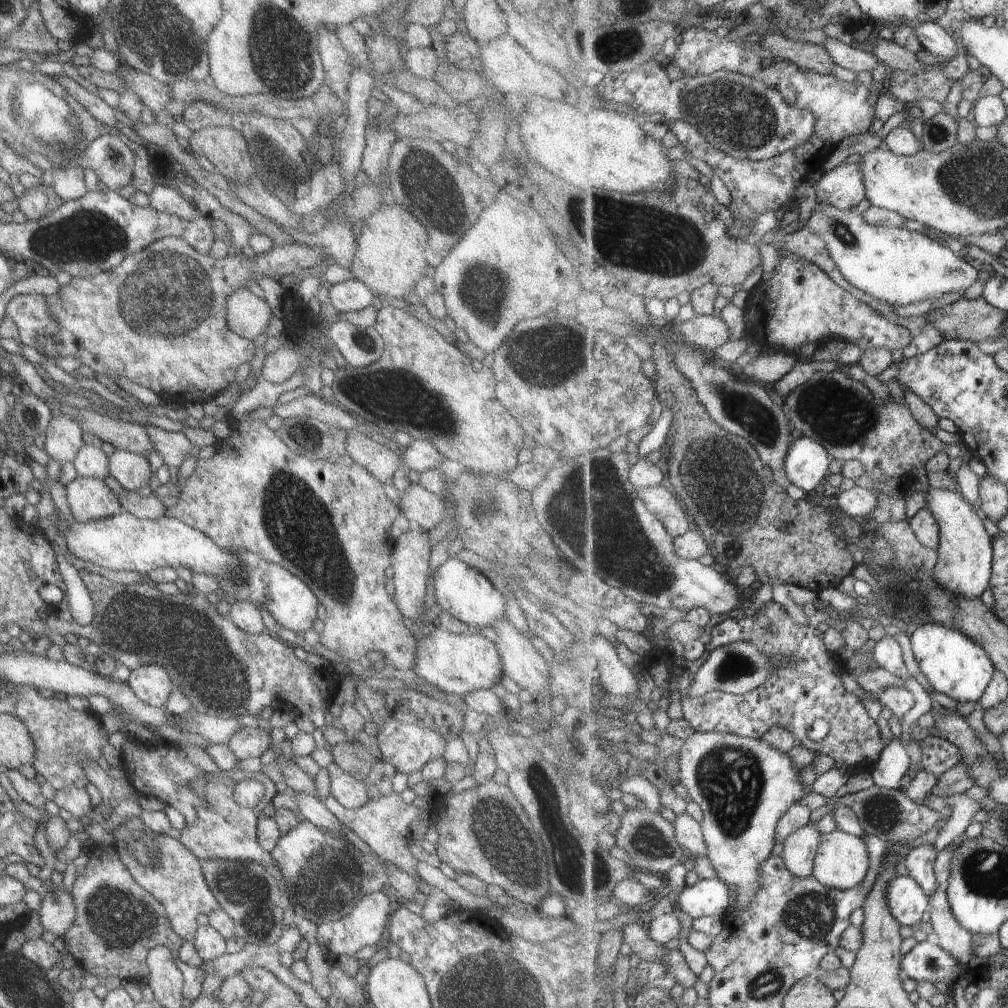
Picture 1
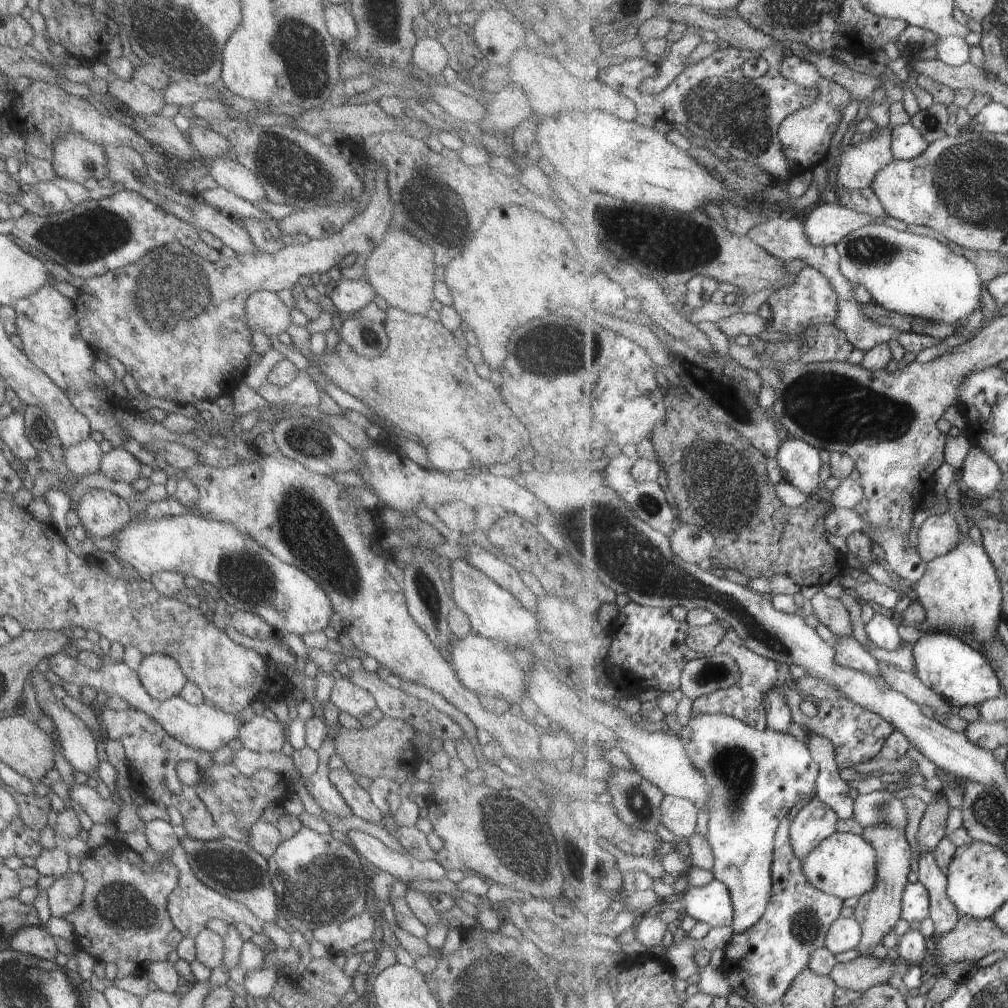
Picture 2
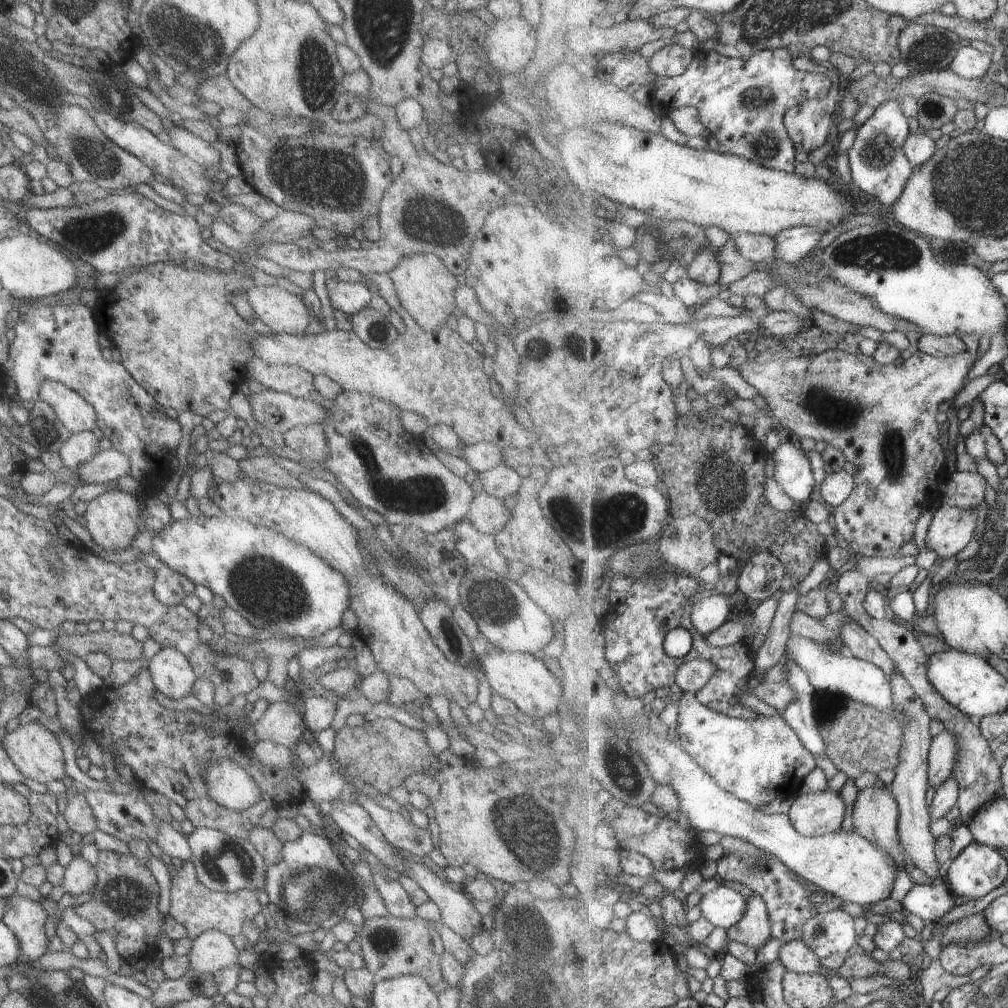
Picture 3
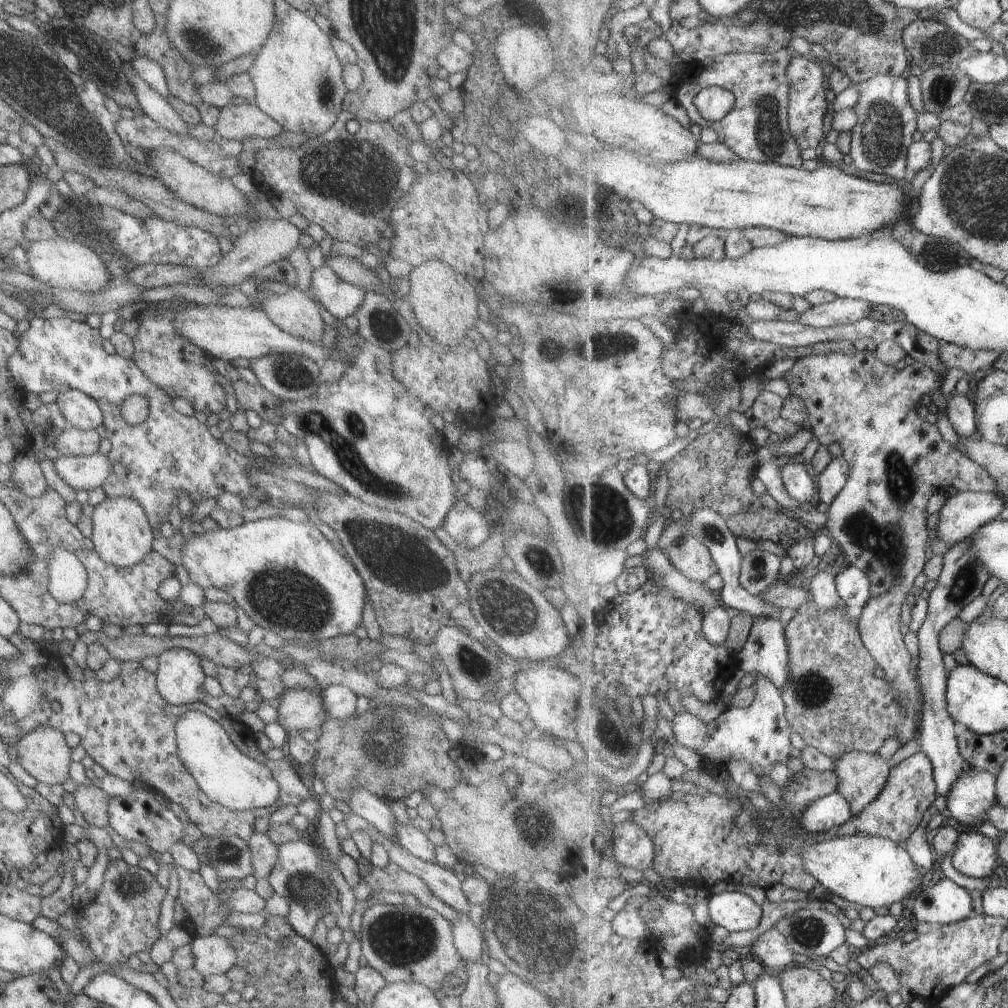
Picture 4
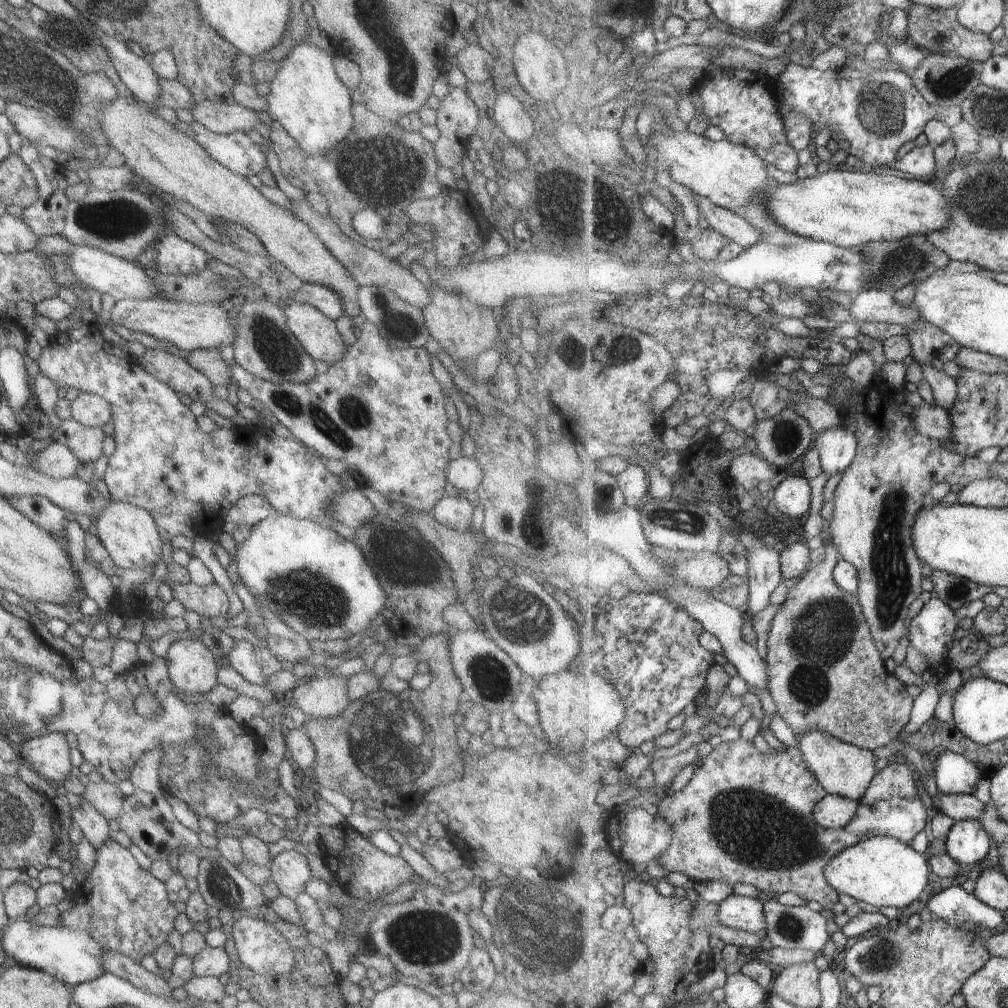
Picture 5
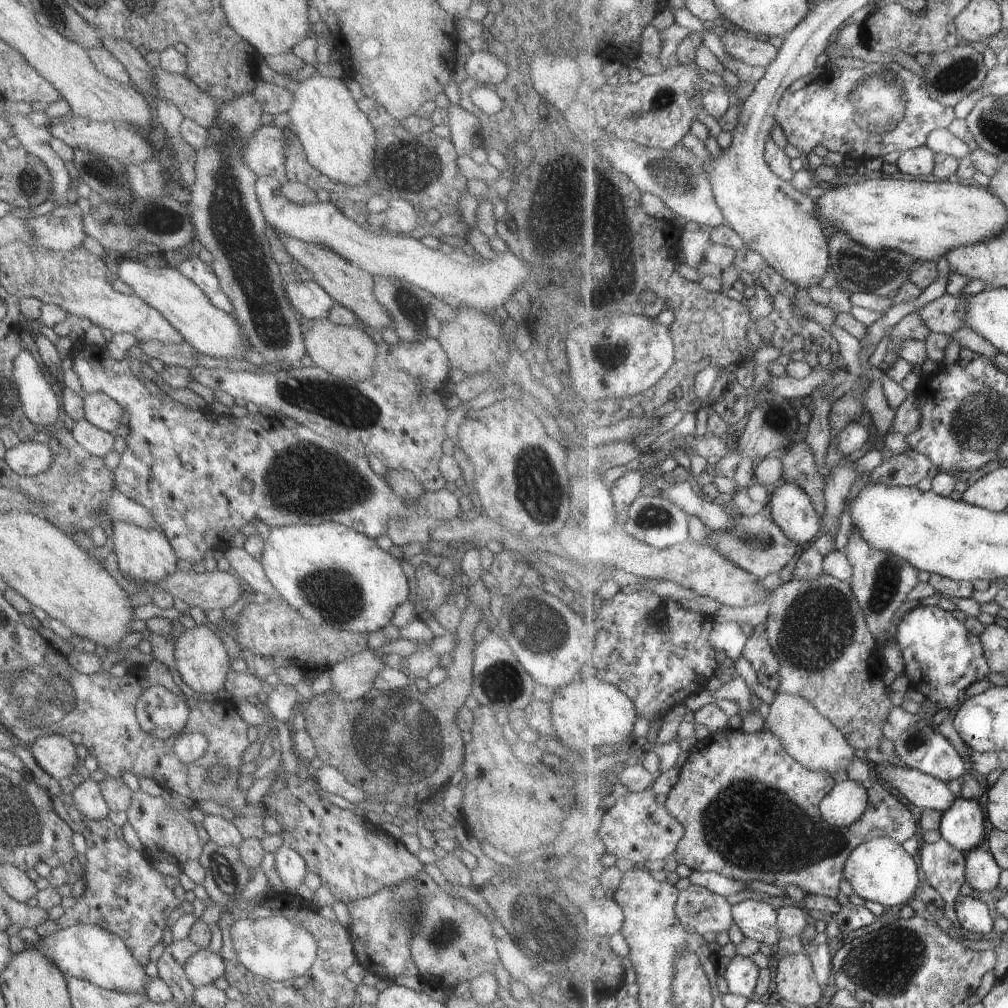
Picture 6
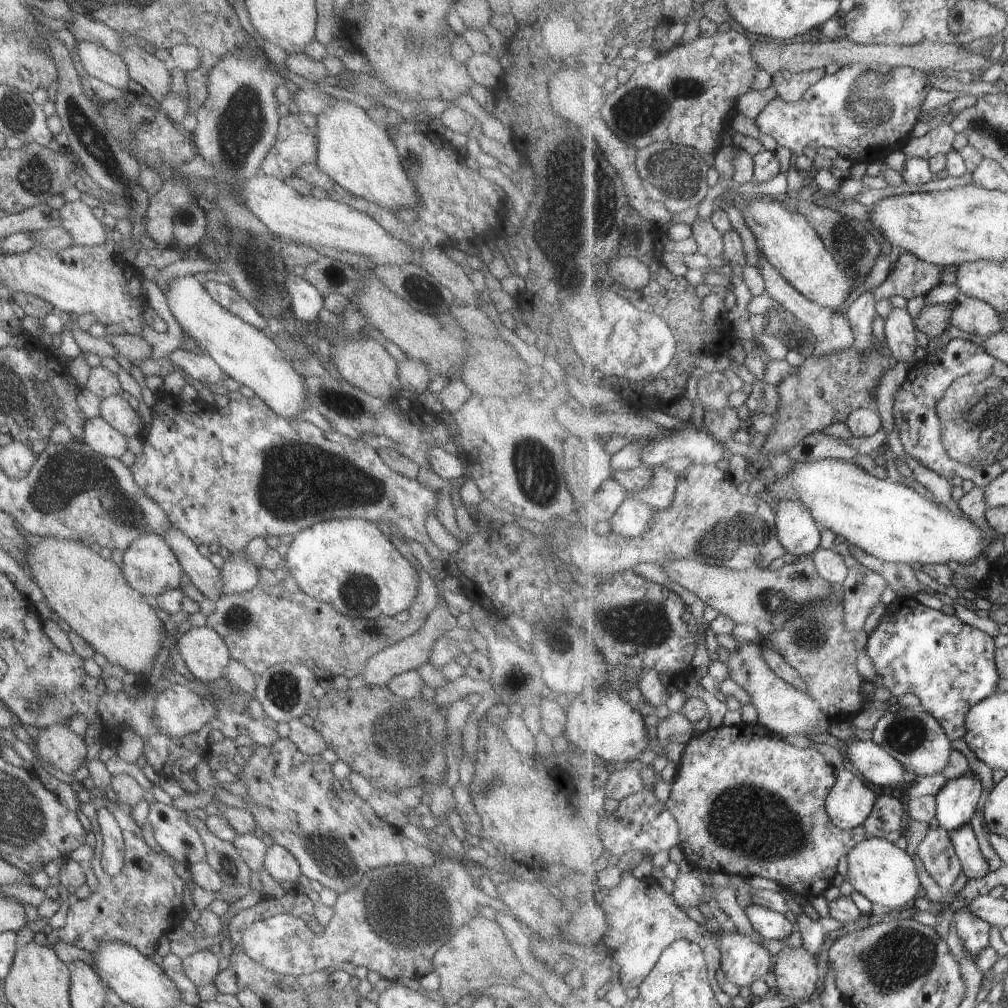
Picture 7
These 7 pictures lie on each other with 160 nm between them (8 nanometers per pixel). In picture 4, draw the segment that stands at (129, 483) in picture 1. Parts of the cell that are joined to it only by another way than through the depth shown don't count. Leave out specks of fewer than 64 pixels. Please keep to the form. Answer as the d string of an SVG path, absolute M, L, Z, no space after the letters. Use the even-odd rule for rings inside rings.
M97 452L92 455L59 455L52 461L55 474L76 490L93 490L110 471L109 460Z

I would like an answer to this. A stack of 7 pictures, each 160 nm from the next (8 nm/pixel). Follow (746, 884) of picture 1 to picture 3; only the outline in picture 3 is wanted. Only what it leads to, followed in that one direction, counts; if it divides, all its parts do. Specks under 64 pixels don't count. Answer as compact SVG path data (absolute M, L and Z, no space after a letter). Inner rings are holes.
M686 692L678 702L678 718L676 730L681 746L691 755L693 760L707 771L716 783L726 791L731 791L738 799L745 802L746 807L756 808L769 804L771 800L785 798L790 792L801 793L803 778L817 766L814 754L804 745L796 729L788 720L779 715L759 715L752 719L738 719L707 708L696 697L696 693ZM755 893L748 901L748 911L743 919L727 930L727 939L754 949L763 948L772 935L772 918L761 895Z

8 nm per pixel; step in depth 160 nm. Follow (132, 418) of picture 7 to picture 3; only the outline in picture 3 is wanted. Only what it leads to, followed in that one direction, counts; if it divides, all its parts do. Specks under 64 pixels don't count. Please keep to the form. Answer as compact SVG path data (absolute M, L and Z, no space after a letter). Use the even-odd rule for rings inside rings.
M42 381L38 388L37 398L53 409L57 420L70 434L91 431L96 426L96 414L89 404L58 382Z

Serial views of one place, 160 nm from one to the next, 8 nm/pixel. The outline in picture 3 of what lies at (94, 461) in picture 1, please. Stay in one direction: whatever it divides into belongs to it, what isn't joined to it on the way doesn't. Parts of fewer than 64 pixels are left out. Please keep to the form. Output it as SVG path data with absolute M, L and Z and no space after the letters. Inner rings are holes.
M91 431L71 433L58 450L63 467L76 470L77 465L82 465L87 459L100 451L97 438Z

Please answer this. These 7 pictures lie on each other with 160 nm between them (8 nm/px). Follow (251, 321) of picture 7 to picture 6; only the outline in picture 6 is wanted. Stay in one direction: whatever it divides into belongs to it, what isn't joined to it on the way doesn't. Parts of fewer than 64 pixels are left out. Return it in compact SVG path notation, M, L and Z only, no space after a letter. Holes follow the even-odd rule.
M193 254L192 258L179 262L173 269L193 284L196 284L197 288L205 293L209 302L215 305L215 308L222 310L225 314L232 313L232 304L225 294L221 292L215 273L209 265L202 262L197 256Z

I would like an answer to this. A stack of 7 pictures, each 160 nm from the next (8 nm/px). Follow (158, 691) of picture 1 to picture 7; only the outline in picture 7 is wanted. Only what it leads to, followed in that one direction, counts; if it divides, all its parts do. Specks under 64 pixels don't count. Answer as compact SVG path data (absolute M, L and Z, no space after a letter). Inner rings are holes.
M207 625L189 628L175 643L187 670L202 683L220 678L231 659L223 639Z

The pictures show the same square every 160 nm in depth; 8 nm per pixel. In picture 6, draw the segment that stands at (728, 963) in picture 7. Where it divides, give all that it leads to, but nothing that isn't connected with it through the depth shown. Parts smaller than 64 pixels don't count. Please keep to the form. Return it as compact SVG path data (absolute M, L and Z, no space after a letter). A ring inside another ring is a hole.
M734 955L724 972L724 978L729 986L729 992L749 998L755 992L761 968L751 960L751 957Z

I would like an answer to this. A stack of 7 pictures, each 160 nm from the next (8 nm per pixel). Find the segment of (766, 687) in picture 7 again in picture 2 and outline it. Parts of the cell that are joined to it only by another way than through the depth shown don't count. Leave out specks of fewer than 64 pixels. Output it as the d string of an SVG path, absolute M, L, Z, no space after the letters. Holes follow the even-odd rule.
M881 823L863 828L862 835L877 849L878 883L872 891L858 898L853 907L852 916L861 923L863 931L857 952L859 955L871 955L871 946L884 944L889 935L893 936L891 930L897 926L899 918L902 918L902 899L905 889L910 883L907 876L909 876L911 864L916 858L913 858L913 848L902 828Z

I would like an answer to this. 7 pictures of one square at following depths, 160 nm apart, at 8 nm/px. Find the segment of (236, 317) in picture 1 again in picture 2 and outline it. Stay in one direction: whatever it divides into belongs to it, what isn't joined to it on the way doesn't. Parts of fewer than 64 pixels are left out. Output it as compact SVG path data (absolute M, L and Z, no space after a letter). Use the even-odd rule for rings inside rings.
M255 291L244 300L244 321L250 332L257 331L270 338L276 337L293 324L289 318L292 309L277 297L276 292Z

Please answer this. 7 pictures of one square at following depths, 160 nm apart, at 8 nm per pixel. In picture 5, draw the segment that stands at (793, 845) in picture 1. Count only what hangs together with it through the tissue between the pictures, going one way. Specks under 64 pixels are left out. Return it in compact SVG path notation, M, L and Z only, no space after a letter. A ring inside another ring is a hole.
M828 794L816 804L816 821L825 828L840 829L853 820L857 808L859 808L858 800Z

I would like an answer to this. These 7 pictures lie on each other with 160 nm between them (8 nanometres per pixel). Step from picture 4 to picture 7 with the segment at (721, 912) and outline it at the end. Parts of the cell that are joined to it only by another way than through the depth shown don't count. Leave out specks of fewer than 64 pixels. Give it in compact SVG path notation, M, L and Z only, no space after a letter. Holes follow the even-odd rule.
M751 904L744 910L753 930L761 937L768 940L783 940L796 931L789 918L781 912Z

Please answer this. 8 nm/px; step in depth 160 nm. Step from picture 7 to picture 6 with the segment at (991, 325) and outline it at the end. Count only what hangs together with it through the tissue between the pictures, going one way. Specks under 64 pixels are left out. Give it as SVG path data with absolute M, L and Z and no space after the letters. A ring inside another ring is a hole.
M945 293L941 298L924 304L916 310L933 332L953 335L966 326L966 300L959 295Z

